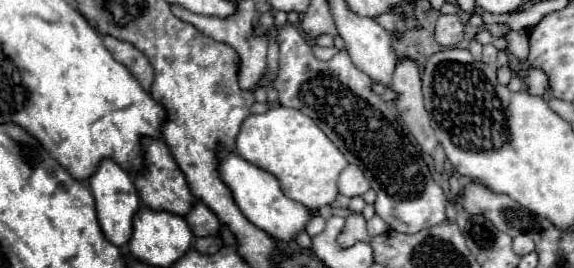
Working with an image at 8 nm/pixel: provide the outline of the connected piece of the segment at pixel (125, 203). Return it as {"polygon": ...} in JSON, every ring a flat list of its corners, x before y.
{"polygon":[[106,158,98,164,94,174,88,178,88,186,96,200,96,214,98,214,98,222,100,222,104,236,114,246,126,244,128,238,132,236,132,214,136,214,136,210,140,208,140,198,136,196,136,186,132,182,132,174,126,172,114,160]]}

